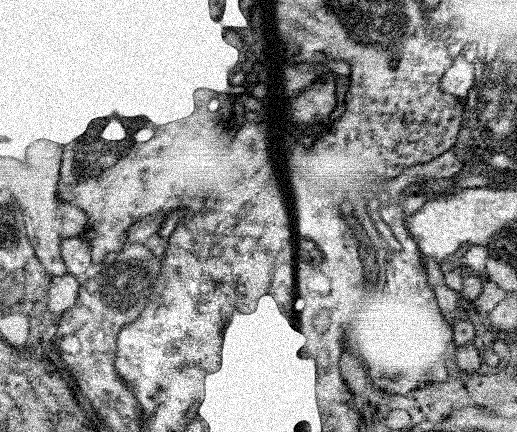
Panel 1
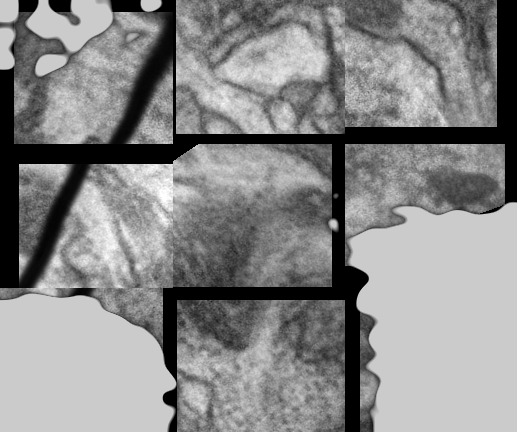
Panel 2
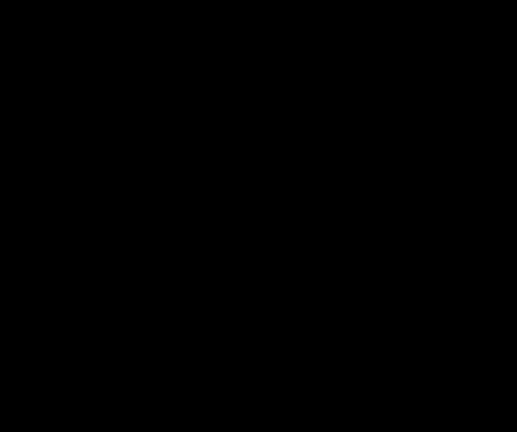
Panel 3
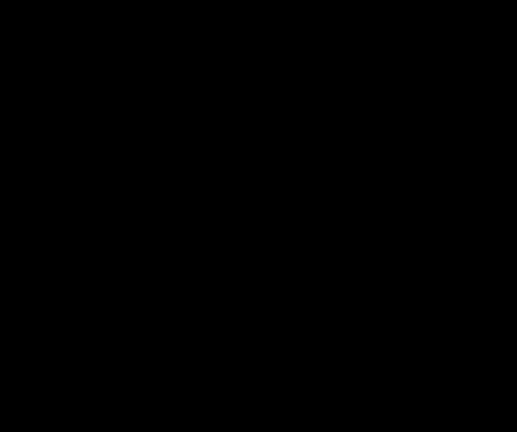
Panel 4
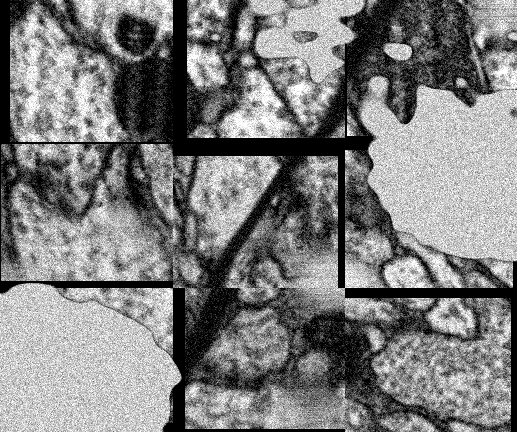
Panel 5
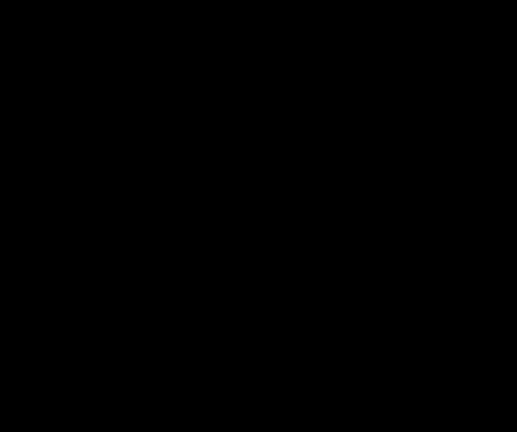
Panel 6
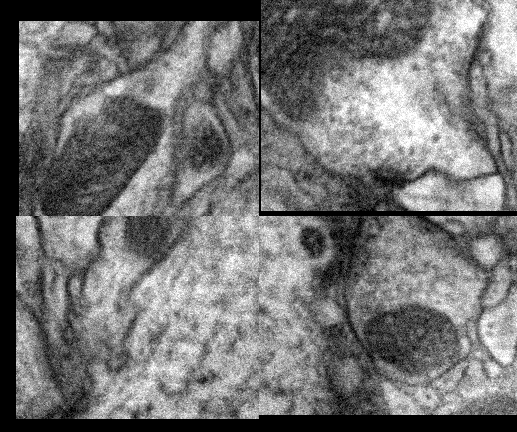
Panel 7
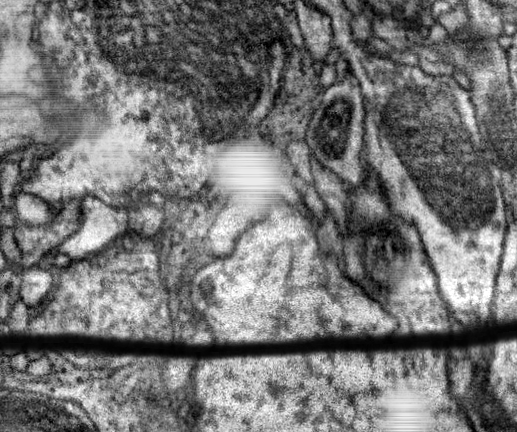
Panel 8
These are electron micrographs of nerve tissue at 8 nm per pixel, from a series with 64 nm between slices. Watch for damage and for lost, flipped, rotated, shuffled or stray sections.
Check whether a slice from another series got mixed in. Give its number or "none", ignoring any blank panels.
5

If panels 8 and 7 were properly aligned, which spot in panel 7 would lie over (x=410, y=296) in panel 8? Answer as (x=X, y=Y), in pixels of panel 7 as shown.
(x=124, y=253)

